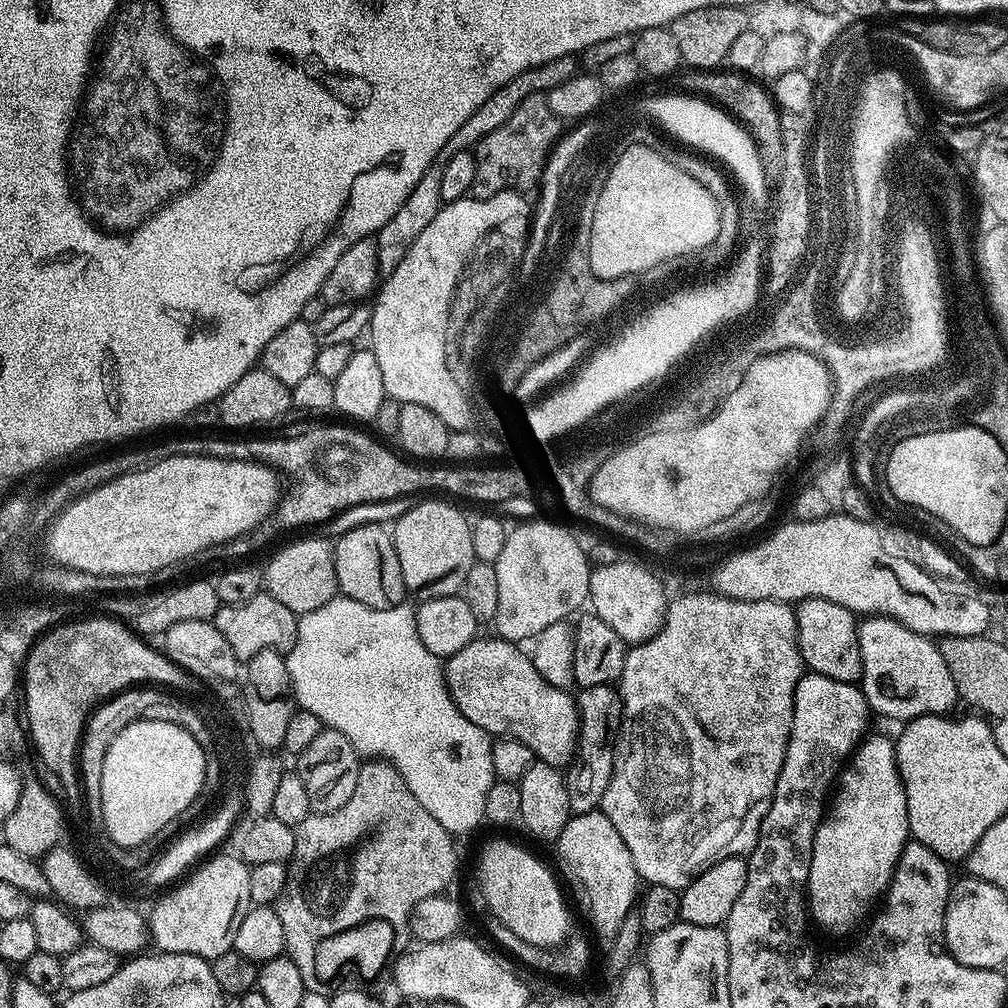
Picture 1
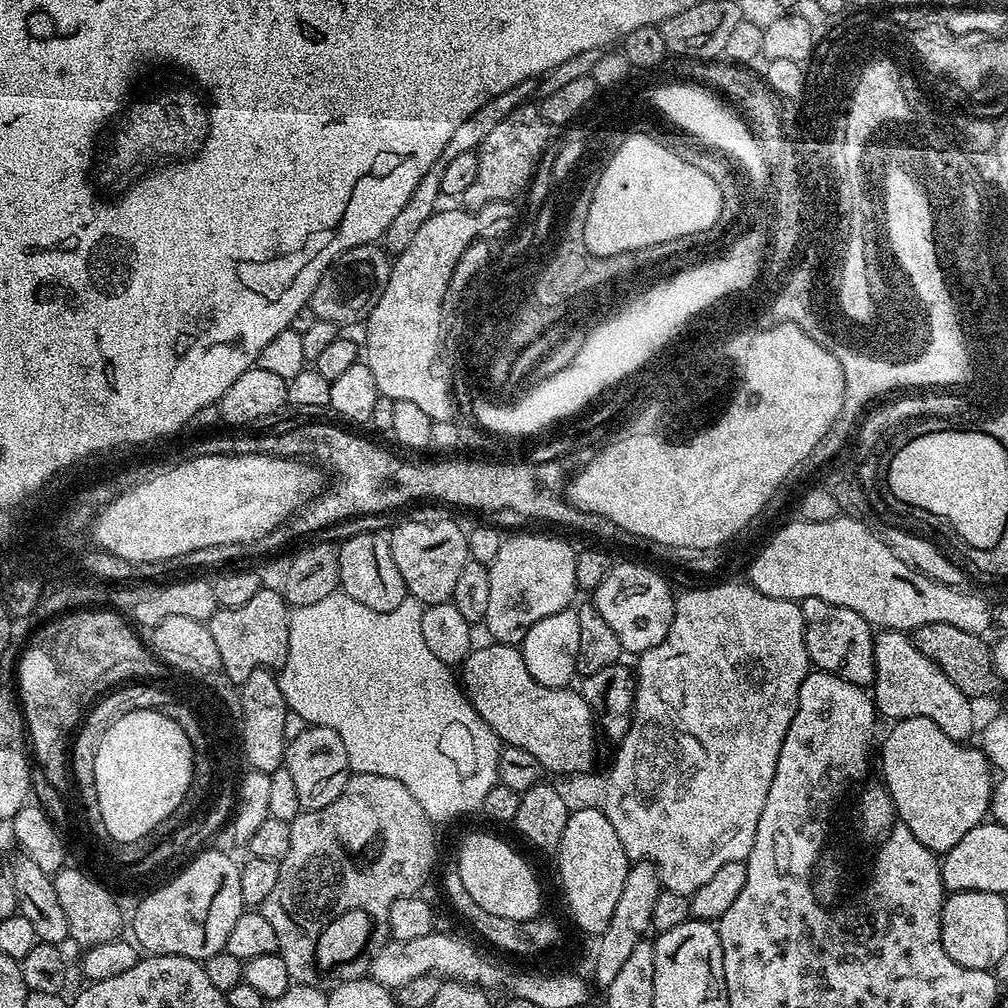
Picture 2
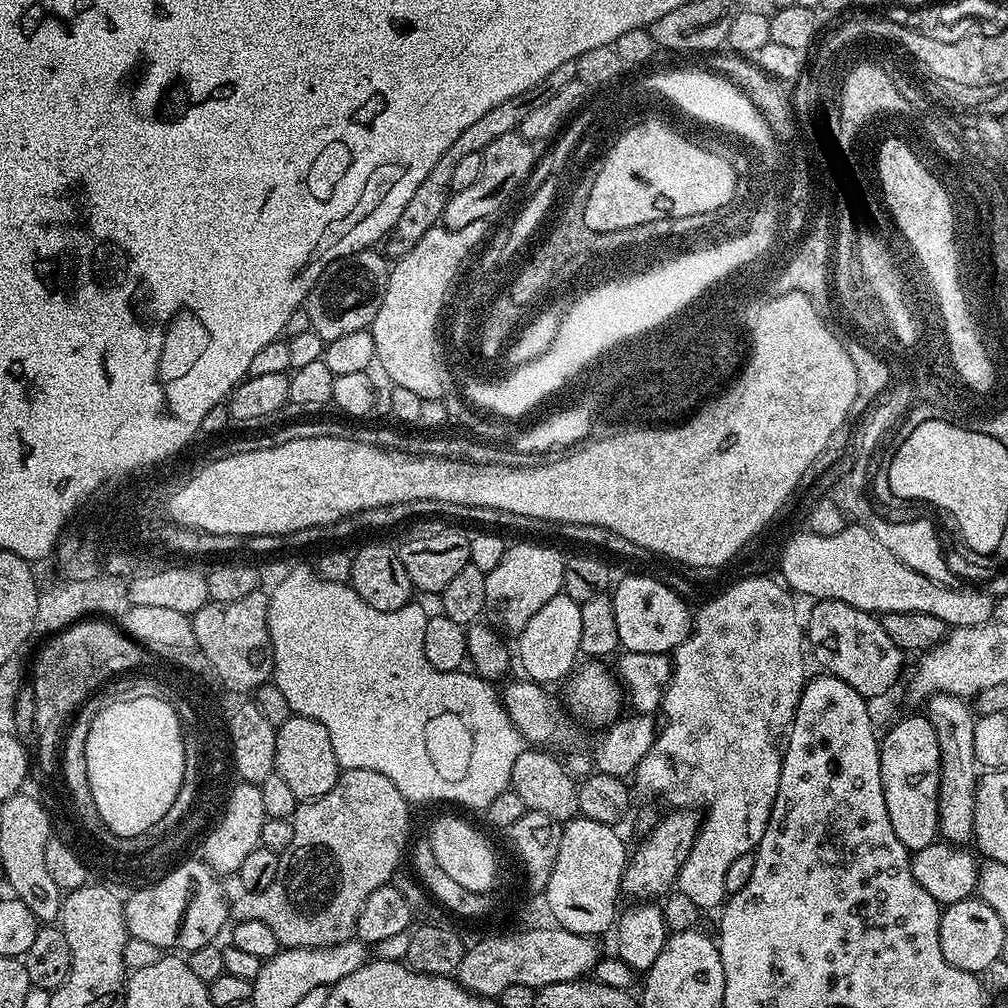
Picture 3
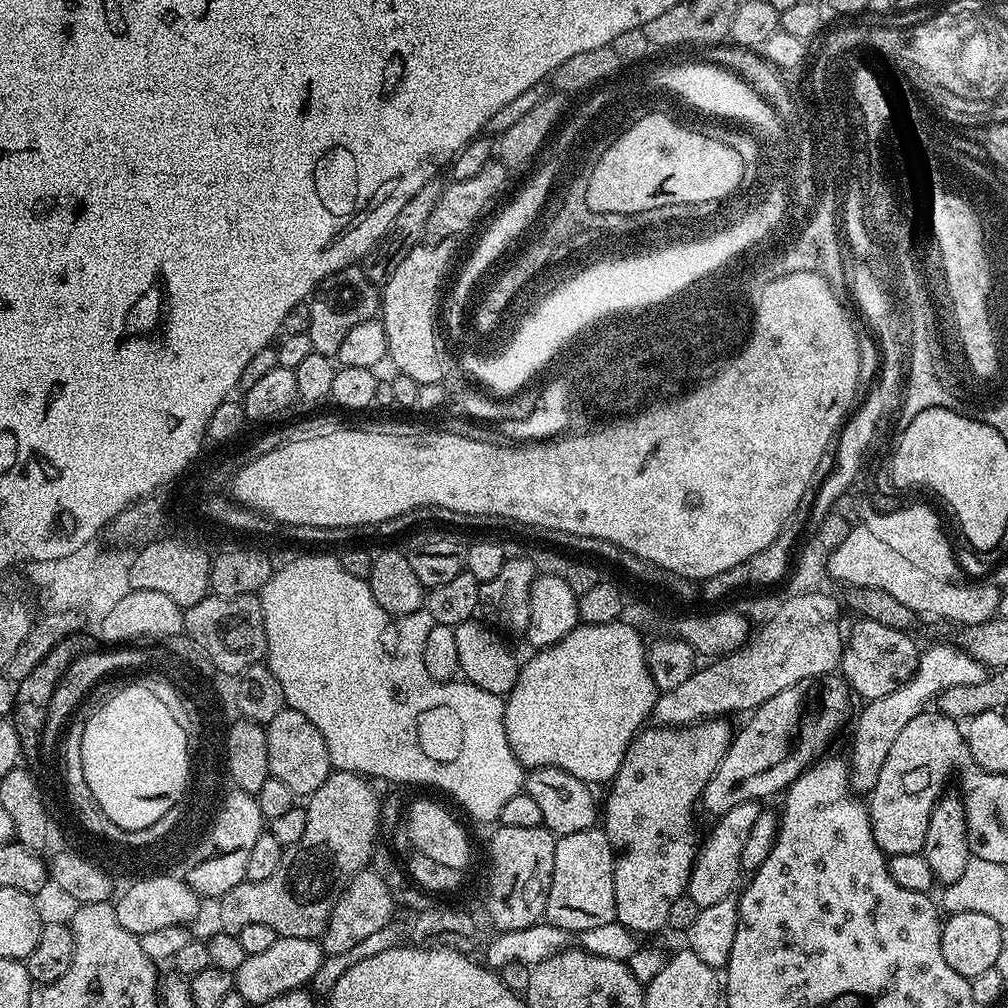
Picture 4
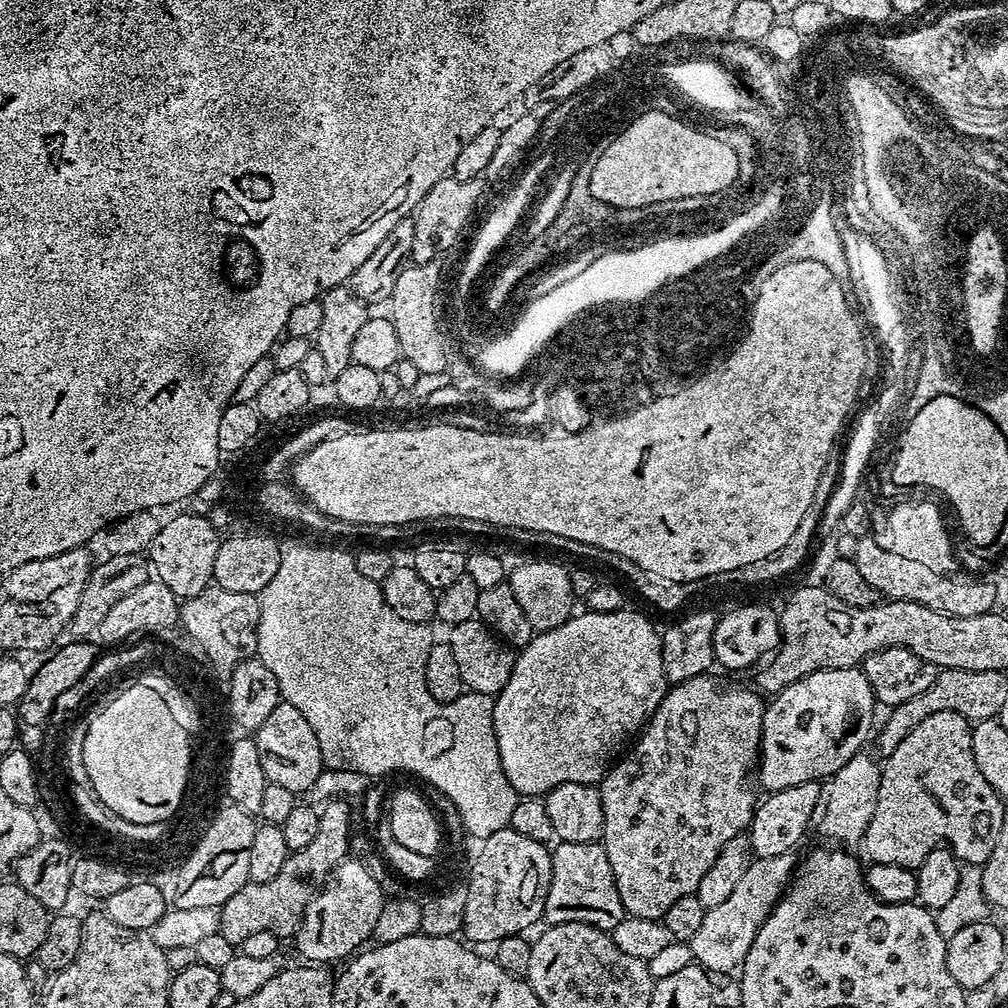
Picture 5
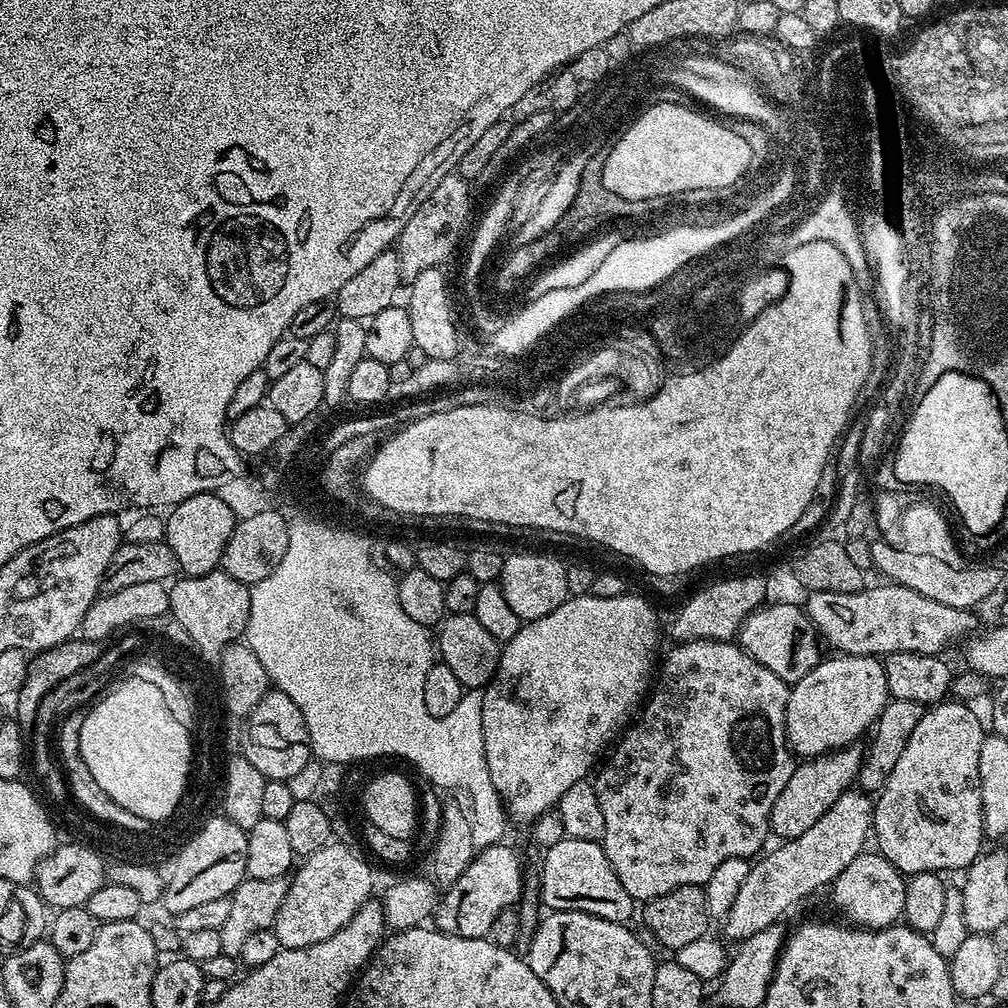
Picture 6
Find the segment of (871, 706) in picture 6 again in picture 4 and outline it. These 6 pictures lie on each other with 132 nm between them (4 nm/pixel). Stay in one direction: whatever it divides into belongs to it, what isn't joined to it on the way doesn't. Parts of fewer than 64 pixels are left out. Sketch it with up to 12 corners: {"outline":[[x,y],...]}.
{"outline":[[839,675],[770,698],[747,717],[700,804],[783,793],[848,720]]}

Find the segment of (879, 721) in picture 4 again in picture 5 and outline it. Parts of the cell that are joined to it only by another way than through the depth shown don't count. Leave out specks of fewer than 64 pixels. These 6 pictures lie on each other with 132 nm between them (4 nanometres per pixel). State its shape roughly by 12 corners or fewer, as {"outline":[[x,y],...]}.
{"outline":[[867,751],[831,776],[820,828],[859,845],[874,818],[879,763]]}

